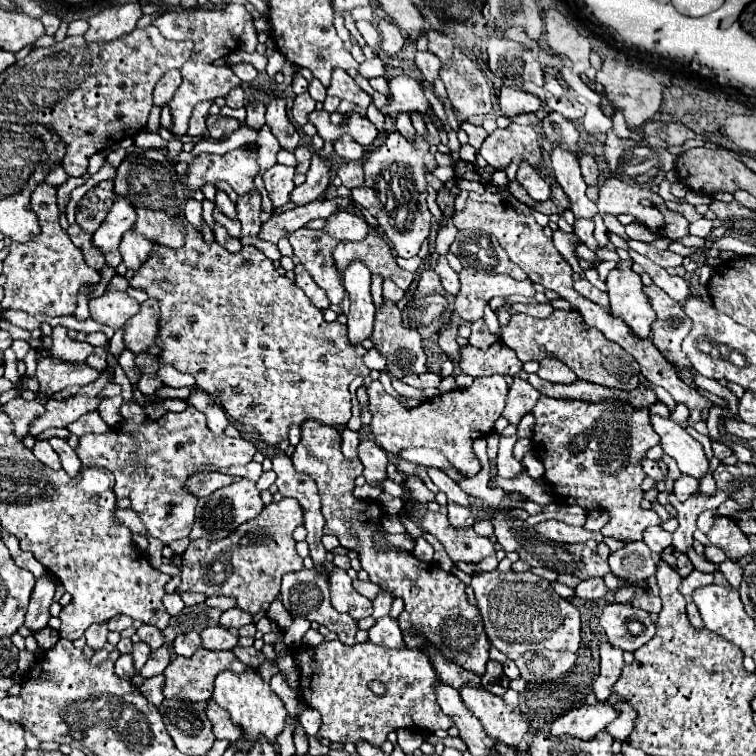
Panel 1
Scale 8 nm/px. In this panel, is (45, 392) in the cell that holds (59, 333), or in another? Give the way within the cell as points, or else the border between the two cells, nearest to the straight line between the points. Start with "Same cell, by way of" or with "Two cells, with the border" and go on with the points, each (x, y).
Two cells, with the border (51, 356), (51, 358), (55, 358), (63, 362), (85, 362)

